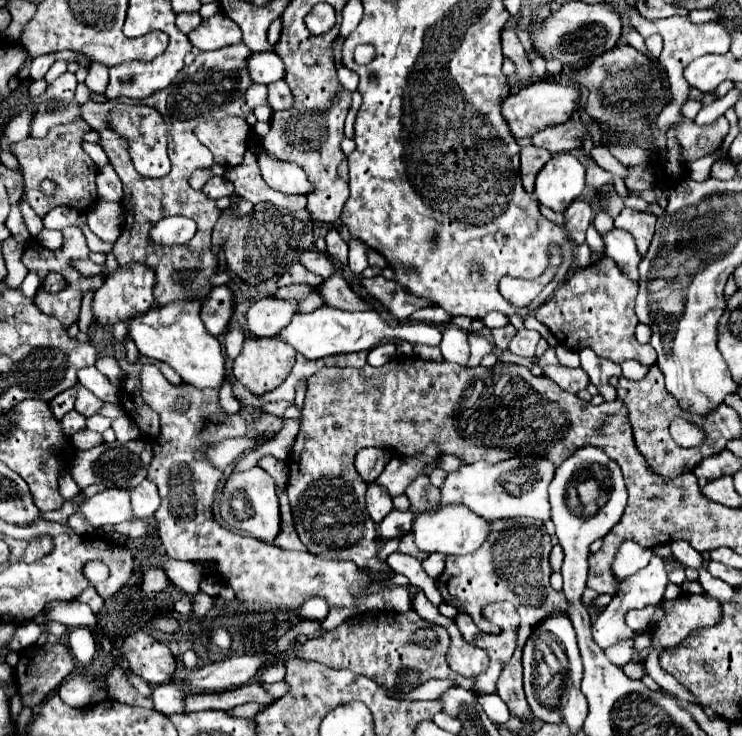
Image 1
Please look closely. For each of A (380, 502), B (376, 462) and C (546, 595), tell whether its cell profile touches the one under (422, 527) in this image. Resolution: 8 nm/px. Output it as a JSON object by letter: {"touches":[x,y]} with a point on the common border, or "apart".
{"A":"apart","B":"apart","C":{"touches":[474,549]}}

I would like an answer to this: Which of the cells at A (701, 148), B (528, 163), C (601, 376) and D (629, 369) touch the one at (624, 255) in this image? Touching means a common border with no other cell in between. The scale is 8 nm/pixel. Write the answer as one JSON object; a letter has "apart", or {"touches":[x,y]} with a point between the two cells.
{"A":"apart","B":"apart","C":"apart","D":"apart"}

